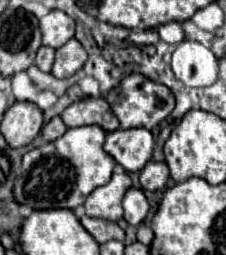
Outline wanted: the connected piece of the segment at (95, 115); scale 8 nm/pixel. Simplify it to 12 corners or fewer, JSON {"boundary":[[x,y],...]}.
{"boundary":[[84,97],[64,109],[66,127],[98,125],[116,131],[110,105]]}

